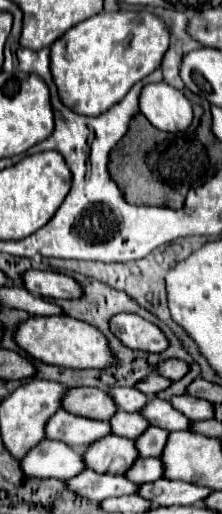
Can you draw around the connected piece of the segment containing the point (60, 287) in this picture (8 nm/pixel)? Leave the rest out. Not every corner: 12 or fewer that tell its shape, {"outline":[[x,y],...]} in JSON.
{"outline":[[26,270],[24,288],[42,298],[78,298],[78,282],[62,272]]}

